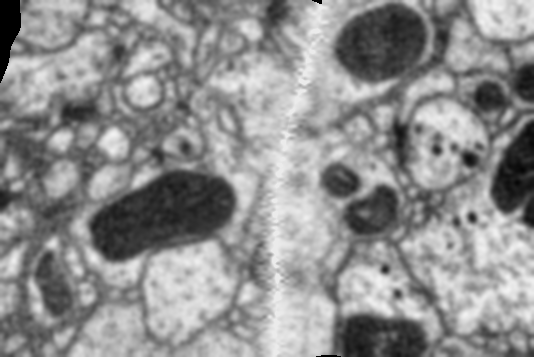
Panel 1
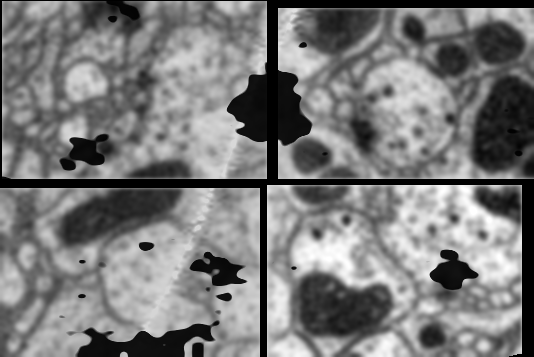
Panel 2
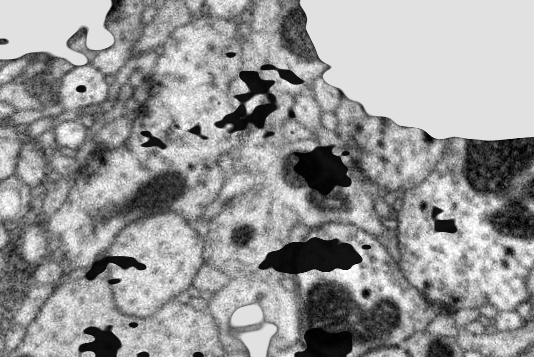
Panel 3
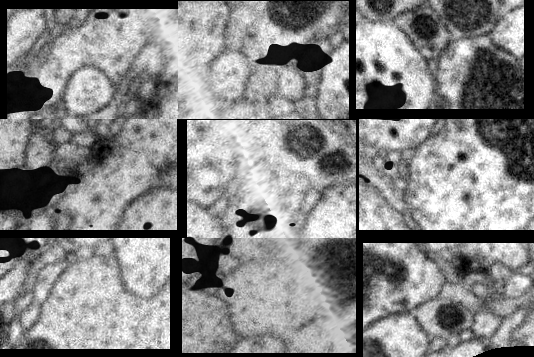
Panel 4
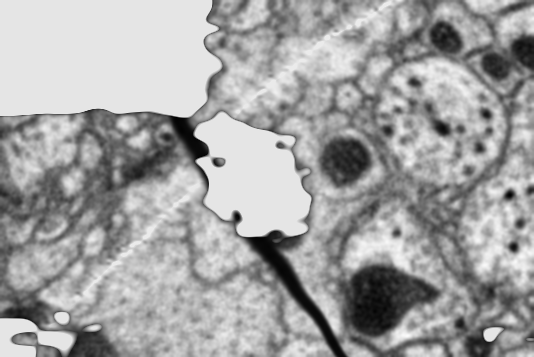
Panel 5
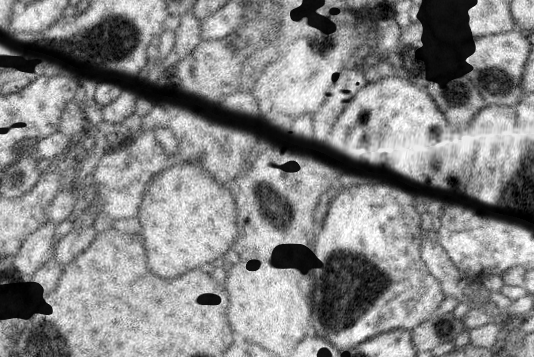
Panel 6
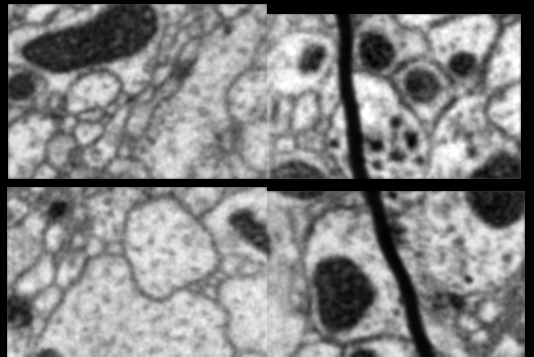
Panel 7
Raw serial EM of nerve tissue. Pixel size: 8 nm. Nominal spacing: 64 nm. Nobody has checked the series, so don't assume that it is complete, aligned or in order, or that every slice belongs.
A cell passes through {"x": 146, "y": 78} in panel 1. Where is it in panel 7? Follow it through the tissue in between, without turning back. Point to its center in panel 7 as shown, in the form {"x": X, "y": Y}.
{"x": 91, "y": 92}

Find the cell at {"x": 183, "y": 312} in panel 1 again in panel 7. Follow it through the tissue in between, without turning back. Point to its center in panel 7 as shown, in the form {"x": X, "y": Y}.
{"x": 167, "y": 246}

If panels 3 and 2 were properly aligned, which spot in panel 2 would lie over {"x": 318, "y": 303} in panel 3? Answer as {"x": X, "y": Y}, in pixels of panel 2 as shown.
{"x": 310, "y": 287}

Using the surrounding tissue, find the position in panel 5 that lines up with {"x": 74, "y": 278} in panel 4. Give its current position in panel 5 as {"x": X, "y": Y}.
{"x": 138, "y": 269}

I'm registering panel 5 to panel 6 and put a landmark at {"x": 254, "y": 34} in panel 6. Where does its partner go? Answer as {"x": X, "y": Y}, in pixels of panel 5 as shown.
{"x": 275, "y": 28}

